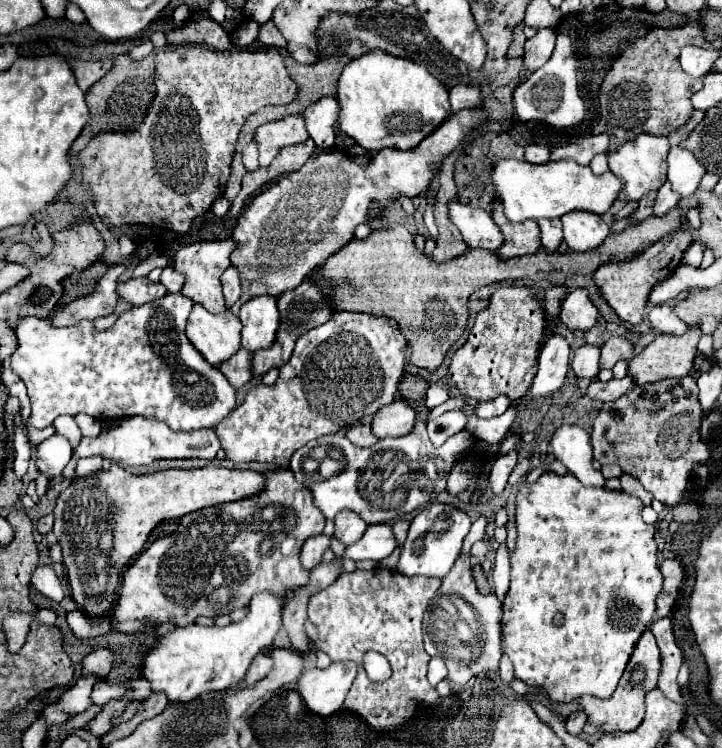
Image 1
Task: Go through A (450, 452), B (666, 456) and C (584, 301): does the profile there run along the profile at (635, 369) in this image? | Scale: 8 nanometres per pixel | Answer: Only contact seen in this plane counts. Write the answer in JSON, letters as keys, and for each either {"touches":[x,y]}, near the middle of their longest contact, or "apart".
{"A":"apart","B":{"touches":[661,379]},"C":"apart"}

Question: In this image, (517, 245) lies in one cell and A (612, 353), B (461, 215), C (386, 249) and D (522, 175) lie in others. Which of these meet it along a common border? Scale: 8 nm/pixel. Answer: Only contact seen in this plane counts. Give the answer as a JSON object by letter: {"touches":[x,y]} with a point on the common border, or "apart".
{"A":"apart","B":{"touches":[499,230]},"C":{"touches":[516,256]},"D":{"touches":[511,219]}}

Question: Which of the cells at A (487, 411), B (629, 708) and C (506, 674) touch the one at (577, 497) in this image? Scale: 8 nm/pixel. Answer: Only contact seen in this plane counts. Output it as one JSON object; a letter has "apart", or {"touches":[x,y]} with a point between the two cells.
{"A":"apart","B":{"touches":[621,675]},"C":{"touches":[511,662]}}

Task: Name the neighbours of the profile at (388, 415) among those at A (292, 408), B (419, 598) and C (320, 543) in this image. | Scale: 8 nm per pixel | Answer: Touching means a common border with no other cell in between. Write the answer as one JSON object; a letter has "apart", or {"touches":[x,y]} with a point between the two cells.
{"A":{"touches":[386,405]},"B":"apart","C":"apart"}

